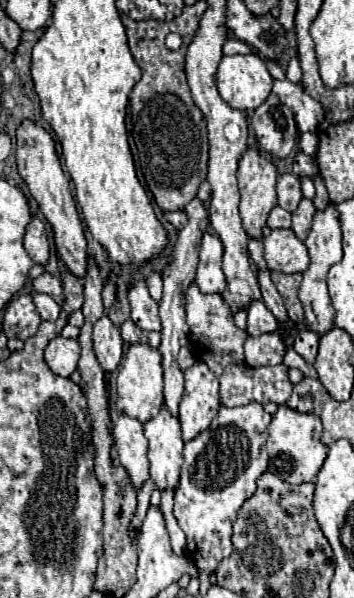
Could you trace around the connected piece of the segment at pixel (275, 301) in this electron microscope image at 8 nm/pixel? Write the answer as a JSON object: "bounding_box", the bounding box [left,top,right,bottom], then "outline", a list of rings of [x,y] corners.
{"bounding_box":[258,268,292,326],"outline":[[[260,268],[258,270],[258,284],[260,284],[260,290],[262,290],[262,300],[264,304],[268,306],[268,310],[280,320],[280,322],[288,322],[288,326],[292,326],[292,322],[288,320],[288,314],[286,314],[286,308],[284,308],[284,300],[282,296],[278,294],[272,278],[270,278],[270,270],[268,268]]]}

